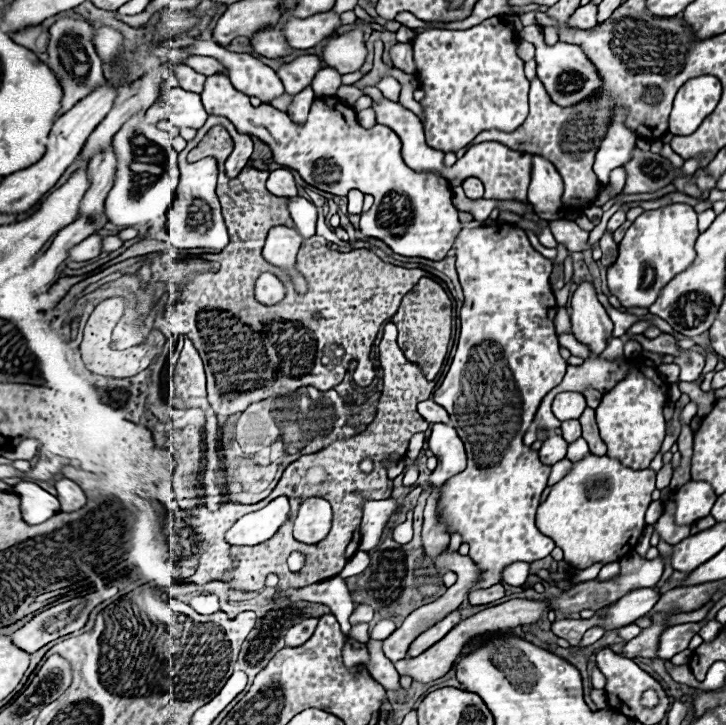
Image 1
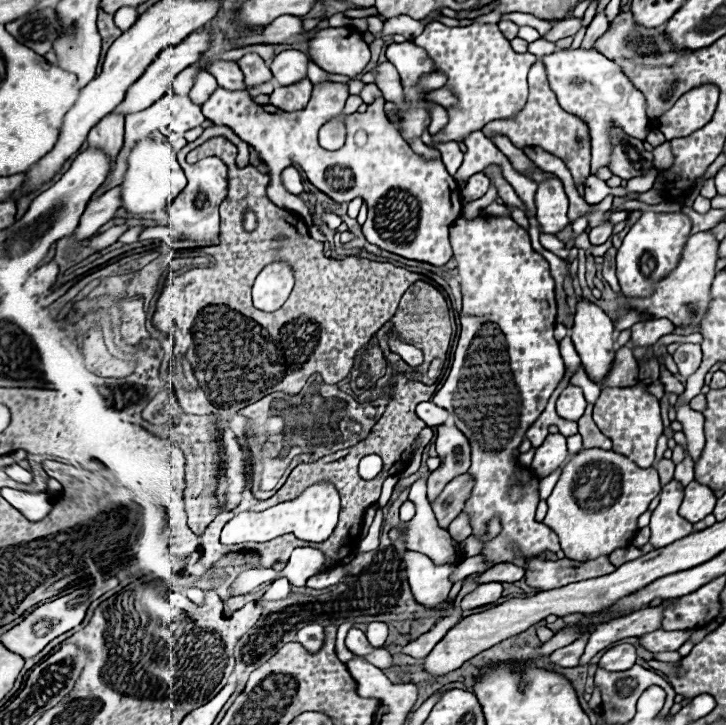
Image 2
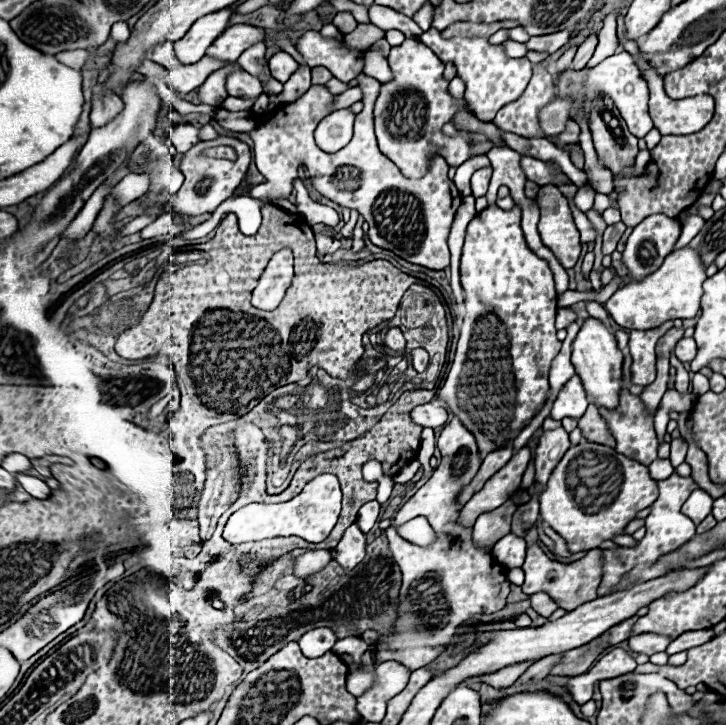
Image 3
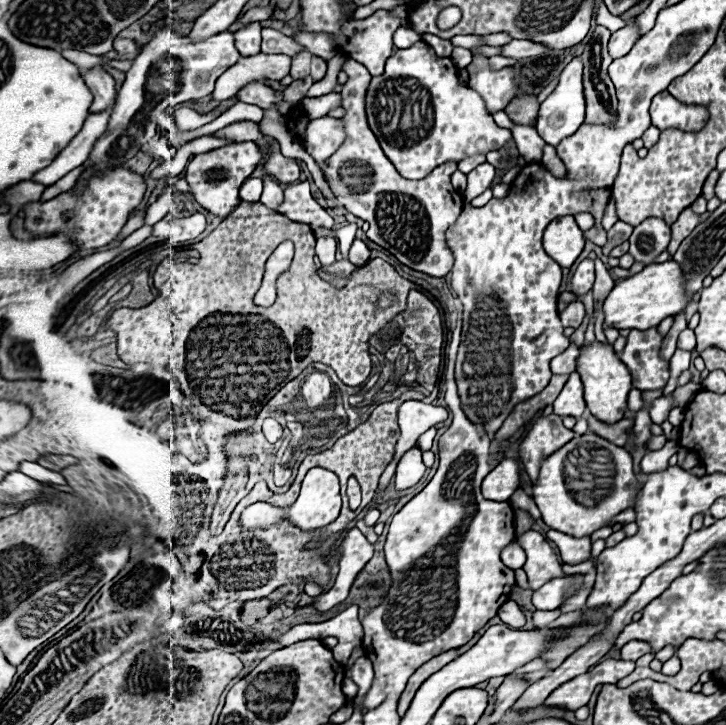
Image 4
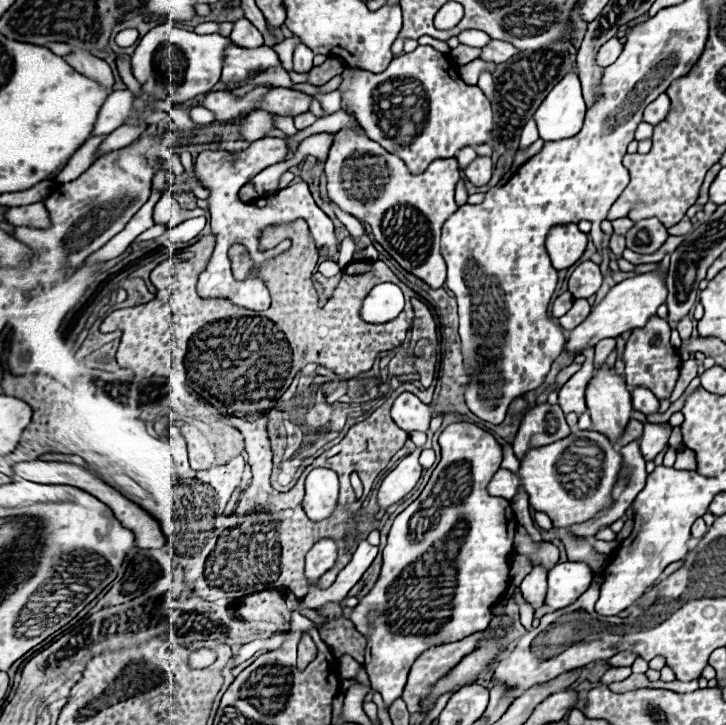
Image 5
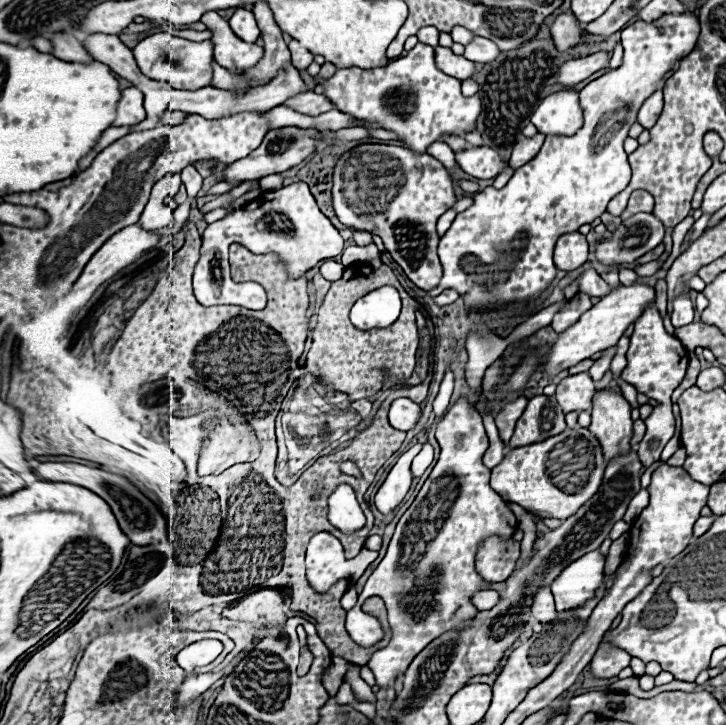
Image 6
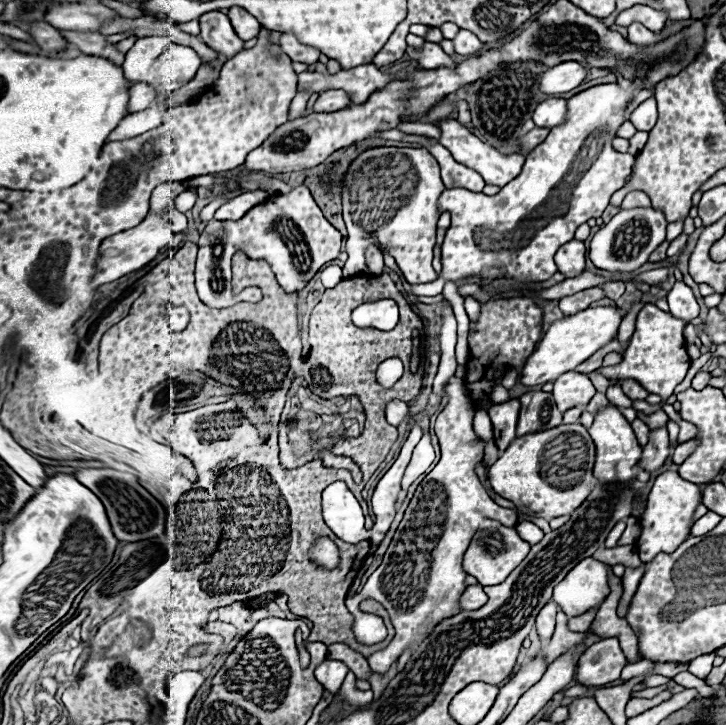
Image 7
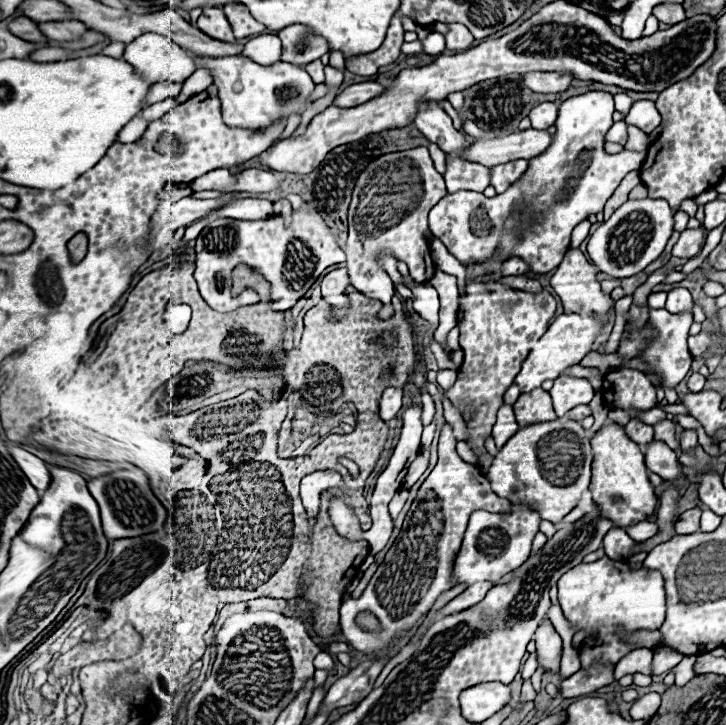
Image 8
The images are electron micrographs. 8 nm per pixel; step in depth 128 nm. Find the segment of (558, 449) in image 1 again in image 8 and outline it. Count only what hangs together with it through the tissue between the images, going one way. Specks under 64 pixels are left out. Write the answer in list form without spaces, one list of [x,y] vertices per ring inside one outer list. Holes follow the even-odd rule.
[[[536,388],[534,392],[528,392],[528,394],[520,394],[520,398],[514,402],[514,414],[516,414],[518,426],[556,420],[550,394],[542,388]]]

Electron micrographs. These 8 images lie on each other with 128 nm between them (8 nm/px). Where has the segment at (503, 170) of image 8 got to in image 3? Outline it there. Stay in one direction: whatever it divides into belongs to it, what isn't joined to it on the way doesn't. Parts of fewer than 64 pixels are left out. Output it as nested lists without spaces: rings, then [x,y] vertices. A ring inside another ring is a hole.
[[[486,166],[486,168],[480,168],[472,174],[472,196],[478,198],[478,196],[484,196],[486,190],[488,190],[488,184],[490,184],[490,176],[492,176],[492,168]]]

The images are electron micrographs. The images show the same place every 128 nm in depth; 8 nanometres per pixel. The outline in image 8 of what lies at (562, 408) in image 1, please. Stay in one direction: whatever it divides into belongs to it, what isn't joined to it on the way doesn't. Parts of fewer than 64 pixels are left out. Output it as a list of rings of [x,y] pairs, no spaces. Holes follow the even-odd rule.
[[[560,376],[560,378],[554,380],[550,396],[552,396],[556,416],[564,416],[574,406],[588,404],[594,396],[594,390],[592,390],[592,386],[586,378]]]

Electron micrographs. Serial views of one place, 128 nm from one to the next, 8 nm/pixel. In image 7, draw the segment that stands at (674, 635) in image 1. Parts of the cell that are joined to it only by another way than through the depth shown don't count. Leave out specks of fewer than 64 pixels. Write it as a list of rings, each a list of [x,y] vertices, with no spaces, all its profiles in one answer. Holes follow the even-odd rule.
[[[606,638],[592,644],[578,662],[576,684],[600,688],[620,678],[620,670],[626,664],[626,656],[620,650],[618,638]]]

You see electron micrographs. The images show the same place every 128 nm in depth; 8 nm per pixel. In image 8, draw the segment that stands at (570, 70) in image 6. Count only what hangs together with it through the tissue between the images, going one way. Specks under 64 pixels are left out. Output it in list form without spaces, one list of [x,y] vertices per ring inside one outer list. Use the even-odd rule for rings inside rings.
[[[526,72],[522,74],[522,82],[526,88],[540,94],[564,92],[574,78],[562,72]]]

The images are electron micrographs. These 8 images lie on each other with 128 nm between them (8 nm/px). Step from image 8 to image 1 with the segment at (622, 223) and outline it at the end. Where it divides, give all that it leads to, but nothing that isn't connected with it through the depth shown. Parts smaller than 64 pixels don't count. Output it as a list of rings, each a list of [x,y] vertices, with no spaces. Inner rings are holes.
[[[670,204],[658,210],[642,212],[634,224],[626,230],[620,242],[618,260],[608,268],[608,288],[622,306],[648,308],[656,302],[660,290],[682,270],[686,270],[694,258],[694,240],[698,238],[696,212],[688,204]]]

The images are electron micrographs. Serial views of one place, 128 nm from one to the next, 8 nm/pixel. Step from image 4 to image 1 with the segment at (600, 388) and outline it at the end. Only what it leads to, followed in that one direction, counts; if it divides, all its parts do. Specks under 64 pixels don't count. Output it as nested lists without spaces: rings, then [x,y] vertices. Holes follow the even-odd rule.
[[[590,282],[578,286],[570,298],[572,334],[578,342],[590,348],[594,356],[600,356],[612,338],[612,320],[604,306],[596,298],[596,290]]]

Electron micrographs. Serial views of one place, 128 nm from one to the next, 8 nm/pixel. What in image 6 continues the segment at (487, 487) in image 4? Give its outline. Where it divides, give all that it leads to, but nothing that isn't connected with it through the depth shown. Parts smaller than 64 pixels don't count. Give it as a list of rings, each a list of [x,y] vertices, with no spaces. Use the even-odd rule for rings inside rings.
[[[566,428],[566,432],[552,436],[550,440],[542,440],[526,448],[508,450],[504,460],[492,468],[490,486],[506,502],[516,502],[534,516],[566,520],[598,492],[604,468],[606,464],[602,458],[602,448],[594,438],[594,434],[590,434],[586,428],[572,428],[572,430]]]

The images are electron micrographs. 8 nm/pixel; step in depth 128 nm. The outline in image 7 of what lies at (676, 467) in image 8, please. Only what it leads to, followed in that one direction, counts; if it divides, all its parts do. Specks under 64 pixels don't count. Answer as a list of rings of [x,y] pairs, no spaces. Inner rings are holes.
[[[660,428],[660,430],[652,430],[650,432],[650,440],[644,446],[642,458],[638,462],[638,466],[646,472],[656,472],[662,470],[664,462],[670,456],[670,442],[668,442],[668,430]]]

